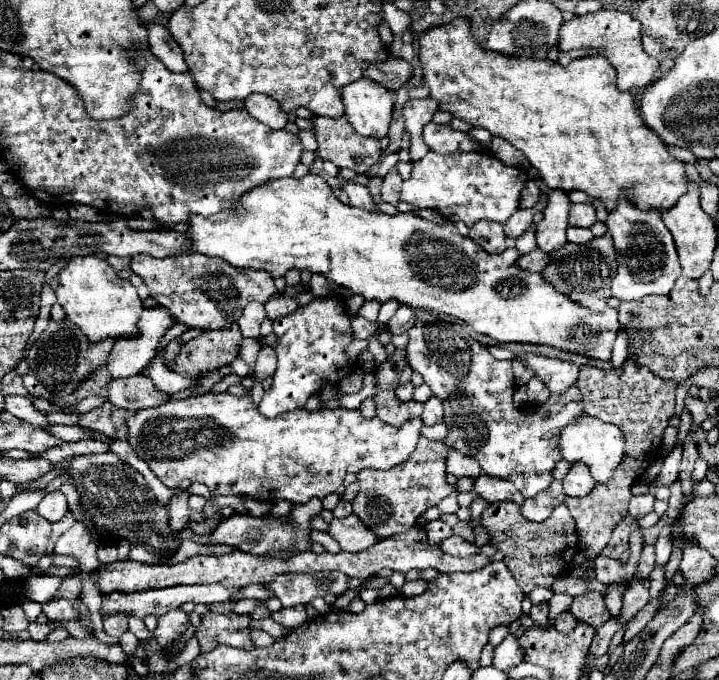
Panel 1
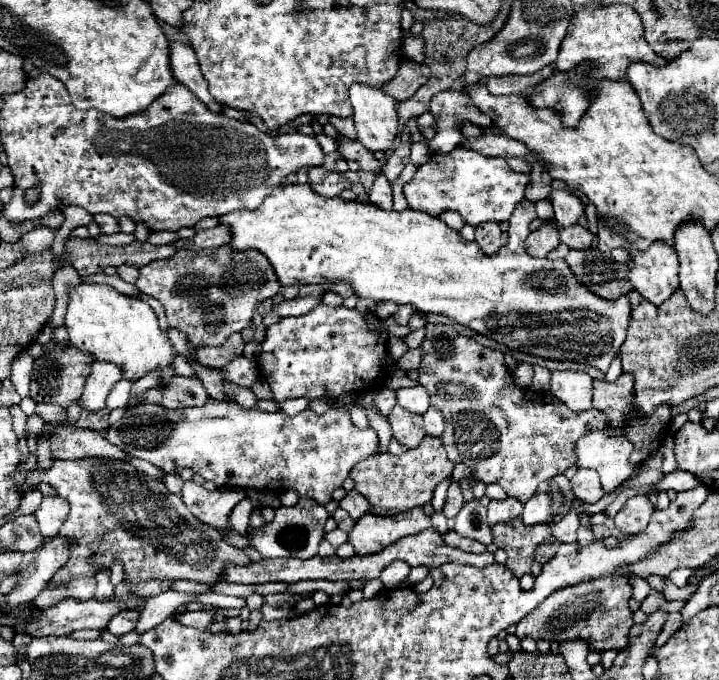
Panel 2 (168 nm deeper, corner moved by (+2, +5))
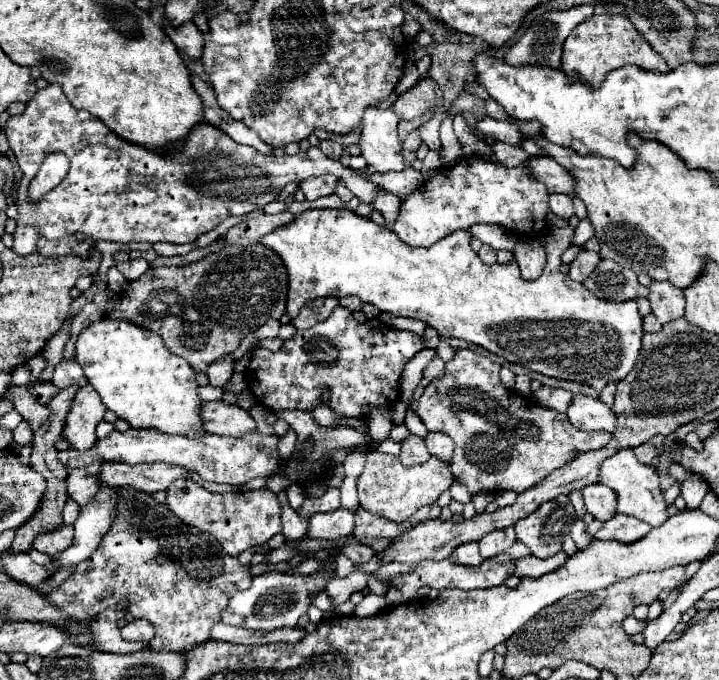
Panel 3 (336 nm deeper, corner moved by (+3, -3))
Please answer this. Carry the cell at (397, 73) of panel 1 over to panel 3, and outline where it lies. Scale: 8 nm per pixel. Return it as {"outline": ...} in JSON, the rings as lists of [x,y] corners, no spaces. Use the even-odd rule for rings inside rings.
{"outline":[[[426,77],[424,81],[408,89],[404,95],[400,95],[392,105],[392,111],[396,111],[400,119],[410,121],[410,119],[422,117],[428,111],[444,113],[446,109],[442,107],[442,91],[430,77]]]}

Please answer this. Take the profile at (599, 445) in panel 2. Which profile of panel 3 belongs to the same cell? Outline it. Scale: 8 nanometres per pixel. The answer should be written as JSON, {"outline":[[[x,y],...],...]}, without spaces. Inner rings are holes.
{"outline":[[[624,449],[622,453],[616,453],[614,457],[608,457],[608,461],[604,461],[602,471],[600,471],[600,483],[616,491],[618,513],[642,519],[642,521],[650,523],[650,527],[658,527],[668,519],[668,503],[666,503],[664,491],[660,487],[658,471],[652,465],[642,465],[636,459],[634,451]]]}

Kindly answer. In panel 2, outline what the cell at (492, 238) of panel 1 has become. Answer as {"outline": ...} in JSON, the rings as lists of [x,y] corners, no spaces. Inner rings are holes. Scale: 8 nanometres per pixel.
{"outline":[[[485,221],[475,227],[475,243],[487,253],[493,255],[501,247],[501,229],[495,221]]]}

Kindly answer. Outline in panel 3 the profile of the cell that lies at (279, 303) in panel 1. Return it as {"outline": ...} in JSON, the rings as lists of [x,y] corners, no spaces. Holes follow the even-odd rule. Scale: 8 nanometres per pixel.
{"outline":[[[322,297],[322,299],[316,299],[312,303],[308,303],[300,315],[296,317],[296,321],[292,321],[292,325],[296,329],[308,329],[320,321],[326,321],[330,317],[330,313],[334,311],[334,307],[338,305],[338,299],[336,297]]]}

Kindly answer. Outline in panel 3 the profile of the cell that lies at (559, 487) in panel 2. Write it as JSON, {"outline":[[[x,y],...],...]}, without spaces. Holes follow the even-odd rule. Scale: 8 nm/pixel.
{"outline":[[[568,497],[540,505],[536,513],[520,519],[514,525],[516,539],[524,543],[538,559],[548,559],[562,549],[564,537],[570,535],[570,527],[576,521],[574,507]]]}

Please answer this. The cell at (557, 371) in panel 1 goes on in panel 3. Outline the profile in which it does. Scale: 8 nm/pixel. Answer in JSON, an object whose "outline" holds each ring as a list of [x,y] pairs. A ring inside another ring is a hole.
{"outline":[[[574,395],[572,405],[566,411],[570,423],[580,431],[606,431],[614,433],[616,429],[616,413],[598,399],[588,395]]]}

